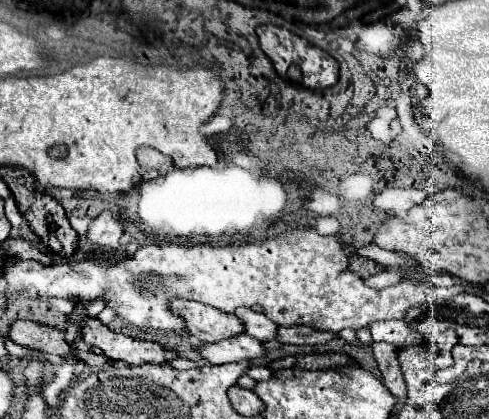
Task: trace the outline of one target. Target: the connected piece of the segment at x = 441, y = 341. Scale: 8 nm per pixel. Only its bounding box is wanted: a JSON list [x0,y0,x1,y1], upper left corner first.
[435,330,457,350]

